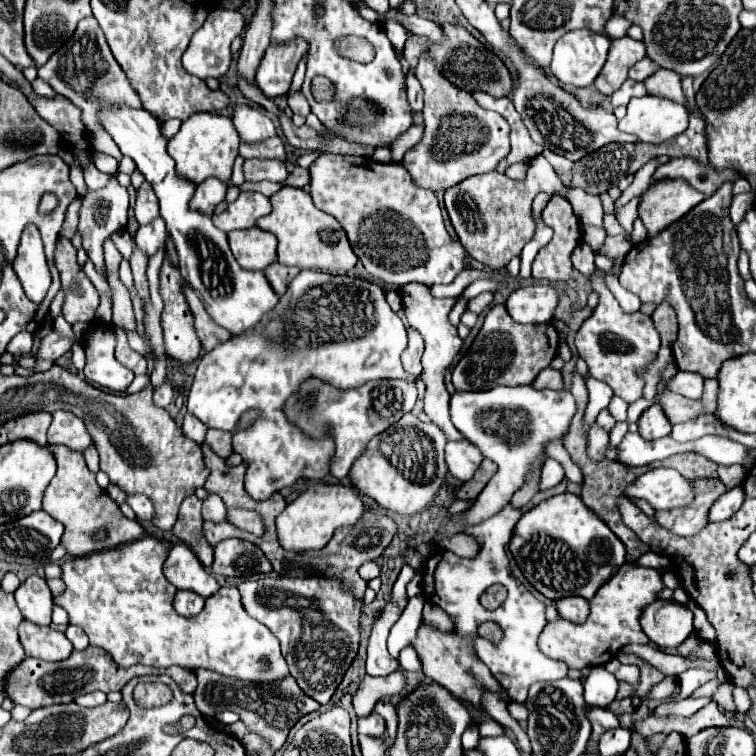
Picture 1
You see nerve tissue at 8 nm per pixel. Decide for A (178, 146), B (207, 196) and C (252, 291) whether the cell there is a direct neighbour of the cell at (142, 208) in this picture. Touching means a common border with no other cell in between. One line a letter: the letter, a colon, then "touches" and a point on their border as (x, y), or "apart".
A: apart
B: apart
C: touches (155, 195)

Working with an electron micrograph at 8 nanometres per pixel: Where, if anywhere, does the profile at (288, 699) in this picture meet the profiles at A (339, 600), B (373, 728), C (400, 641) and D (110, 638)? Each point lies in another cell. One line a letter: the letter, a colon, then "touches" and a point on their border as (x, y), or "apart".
A: touches (303, 691)
B: apart
C: apart
D: touches (239, 678)

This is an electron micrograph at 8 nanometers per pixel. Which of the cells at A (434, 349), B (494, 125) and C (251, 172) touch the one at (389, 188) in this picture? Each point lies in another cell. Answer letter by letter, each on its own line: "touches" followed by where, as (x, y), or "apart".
A: touches (414, 282)
B: touches (413, 179)
C: apart

